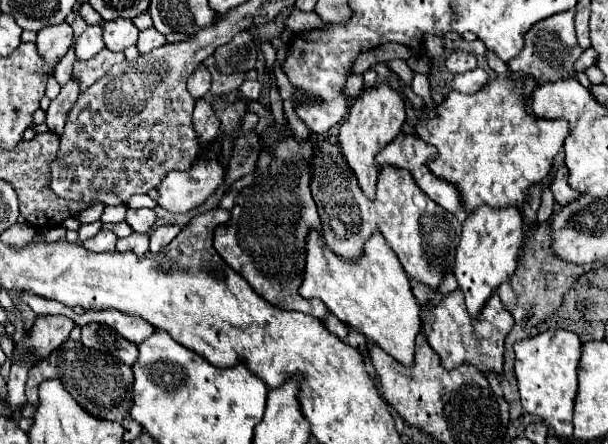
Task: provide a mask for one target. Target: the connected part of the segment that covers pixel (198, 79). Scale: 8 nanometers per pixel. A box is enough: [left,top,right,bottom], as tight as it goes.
[187,65,211,99]

